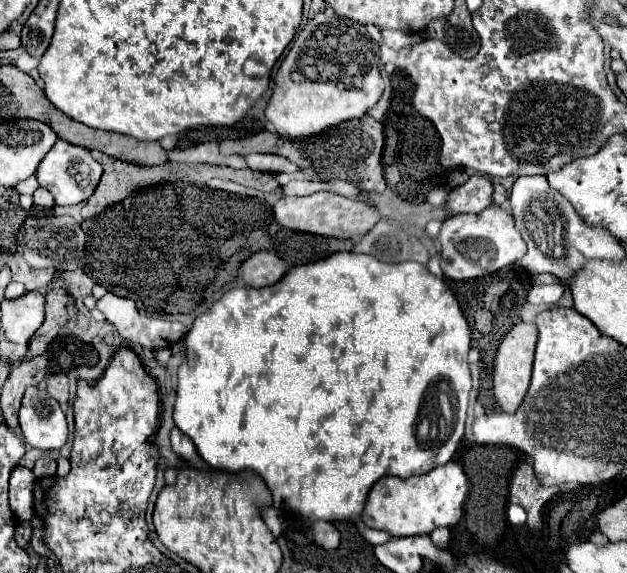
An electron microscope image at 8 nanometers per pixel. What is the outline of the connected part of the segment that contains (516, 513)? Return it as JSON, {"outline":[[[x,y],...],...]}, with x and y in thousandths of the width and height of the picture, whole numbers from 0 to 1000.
{"outline":[[[818,880],[818,883],[812,887],[812,911],[815,911],[818,918],[834,918],[834,914],[837,914],[837,908],[841,908],[837,890],[834,890],[831,883]]]}

